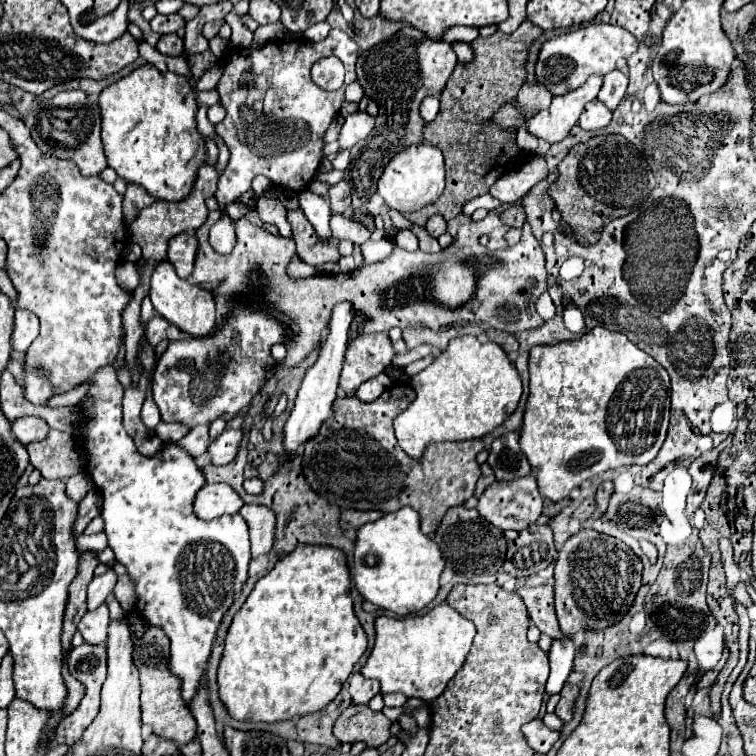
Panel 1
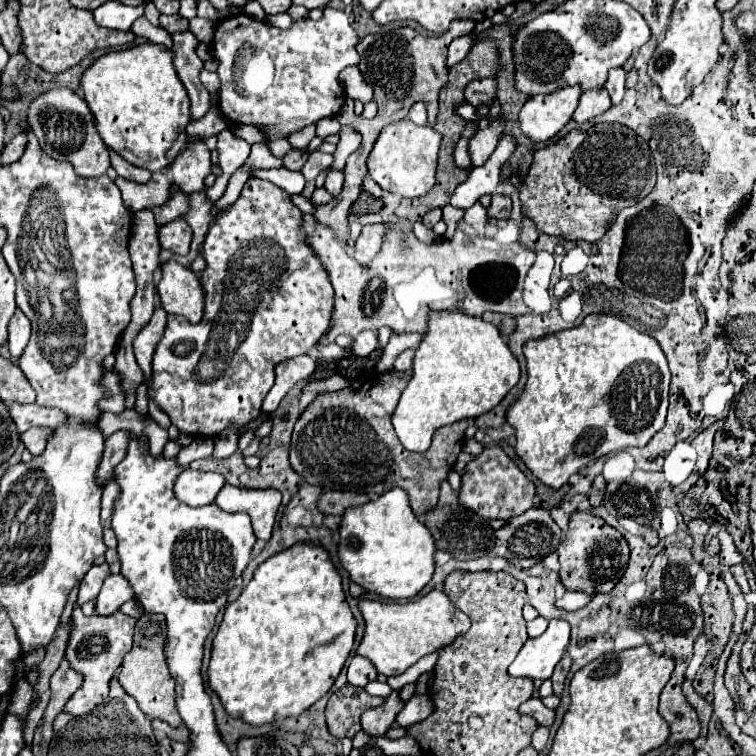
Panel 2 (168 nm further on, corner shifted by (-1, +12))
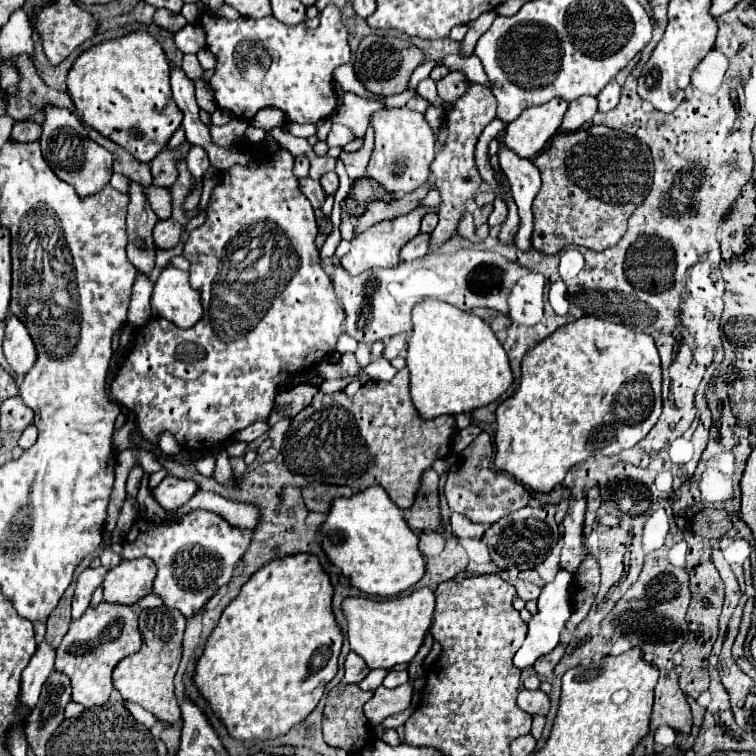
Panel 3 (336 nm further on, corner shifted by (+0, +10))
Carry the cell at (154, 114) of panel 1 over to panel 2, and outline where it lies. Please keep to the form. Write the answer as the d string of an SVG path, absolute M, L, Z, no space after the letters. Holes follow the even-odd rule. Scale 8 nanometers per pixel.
M145 42L119 52L109 52L97 58L83 72L79 84L83 88L85 102L93 112L95 128L111 150L121 154L131 164L137 164L139 168L147 168L151 172L157 172L173 162L165 154L177 140L177 134L185 130L185 126L189 124L191 112L189 112L189 96L175 72L173 54L167 48L161 48L159 44L153 44L153 42Z

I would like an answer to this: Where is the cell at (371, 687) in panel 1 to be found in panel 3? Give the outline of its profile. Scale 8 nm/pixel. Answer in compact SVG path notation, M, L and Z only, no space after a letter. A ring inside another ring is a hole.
M354 652L348 654L344 666L346 666L346 676L344 676L346 684L360 684L368 676L368 672L370 672L366 662L358 654L354 654Z

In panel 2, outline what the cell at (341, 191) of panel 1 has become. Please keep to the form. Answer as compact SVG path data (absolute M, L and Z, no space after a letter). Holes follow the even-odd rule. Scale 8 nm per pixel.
M329 172L327 180L325 180L325 188L333 196L337 196L341 192L341 188L343 188L343 172Z

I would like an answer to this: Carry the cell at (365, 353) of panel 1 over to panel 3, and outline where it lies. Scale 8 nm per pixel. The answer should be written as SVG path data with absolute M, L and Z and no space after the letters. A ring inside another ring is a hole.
M360 342L358 344L358 348L356 348L356 358L358 358L358 364L364 368L364 366L368 366L370 362L372 362L372 354L370 354L370 346L368 344L364 344L364 342Z

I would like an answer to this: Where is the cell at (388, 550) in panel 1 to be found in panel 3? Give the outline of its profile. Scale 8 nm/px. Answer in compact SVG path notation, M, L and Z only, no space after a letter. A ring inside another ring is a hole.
M380 486L354 494L352 498L336 498L328 520L320 526L322 548L334 566L350 578L352 586L382 598L392 598L412 588L426 572L426 560L418 548L418 534L410 530L404 512L390 500Z

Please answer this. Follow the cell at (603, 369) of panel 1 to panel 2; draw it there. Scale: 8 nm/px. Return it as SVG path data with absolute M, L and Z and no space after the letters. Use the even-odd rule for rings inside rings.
M589 314L583 320L581 326L575 326L571 330L561 330L557 334L549 334L545 338L527 342L523 346L523 352L525 352L525 358L527 358L527 374L529 374L529 378L527 378L527 386L525 386L523 394L507 410L507 424L513 426L513 430L515 430L515 454L525 462L525 466L533 472L533 476L539 478L543 484L547 484L547 486L557 490L569 480L569 476L573 472L577 472L581 466L585 466L591 458L601 458L601 456L605 456L605 454L609 454L613 450L623 450L623 448L629 448L629 446L645 446L665 426L669 380L671 380L671 372L667 368L665 354L663 354L659 342L653 336L635 330L633 326L623 322L621 318L607 316L607 314Z

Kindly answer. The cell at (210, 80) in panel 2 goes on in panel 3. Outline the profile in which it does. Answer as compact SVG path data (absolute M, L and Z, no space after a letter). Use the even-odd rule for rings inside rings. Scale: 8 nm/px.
M184 54L182 68L190 80L202 80L202 76L204 76L204 68L200 66L196 54Z

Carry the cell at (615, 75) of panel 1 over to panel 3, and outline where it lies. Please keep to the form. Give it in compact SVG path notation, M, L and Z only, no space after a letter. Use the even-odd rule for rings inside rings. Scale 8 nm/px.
M612 80L600 94L598 94L598 110L600 112L608 112L612 108L616 108L616 104L620 102L620 84L616 80Z

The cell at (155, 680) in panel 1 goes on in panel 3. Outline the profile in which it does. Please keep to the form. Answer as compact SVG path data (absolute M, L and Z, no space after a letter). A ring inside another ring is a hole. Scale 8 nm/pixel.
M160 606L144 610L138 618L138 626L142 634L142 646L138 652L118 662L116 670L112 672L112 684L124 700L140 704L160 722L176 724L180 720L180 708L174 696L174 676L182 658L182 636L186 620L178 610L168 610L166 606Z

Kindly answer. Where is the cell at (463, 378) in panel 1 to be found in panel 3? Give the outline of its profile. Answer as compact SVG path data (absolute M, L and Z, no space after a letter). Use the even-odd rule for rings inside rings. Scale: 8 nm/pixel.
M424 300L412 310L412 336L408 342L410 396L422 420L444 414L462 414L488 406L514 382L510 360L492 328L478 316L440 302Z

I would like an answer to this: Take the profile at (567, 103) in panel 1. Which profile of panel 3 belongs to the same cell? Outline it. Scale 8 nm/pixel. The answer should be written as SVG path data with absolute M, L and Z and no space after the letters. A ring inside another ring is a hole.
M552 100L542 106L530 106L506 128L506 146L522 158L536 156L546 142L558 132L568 110L568 102Z

